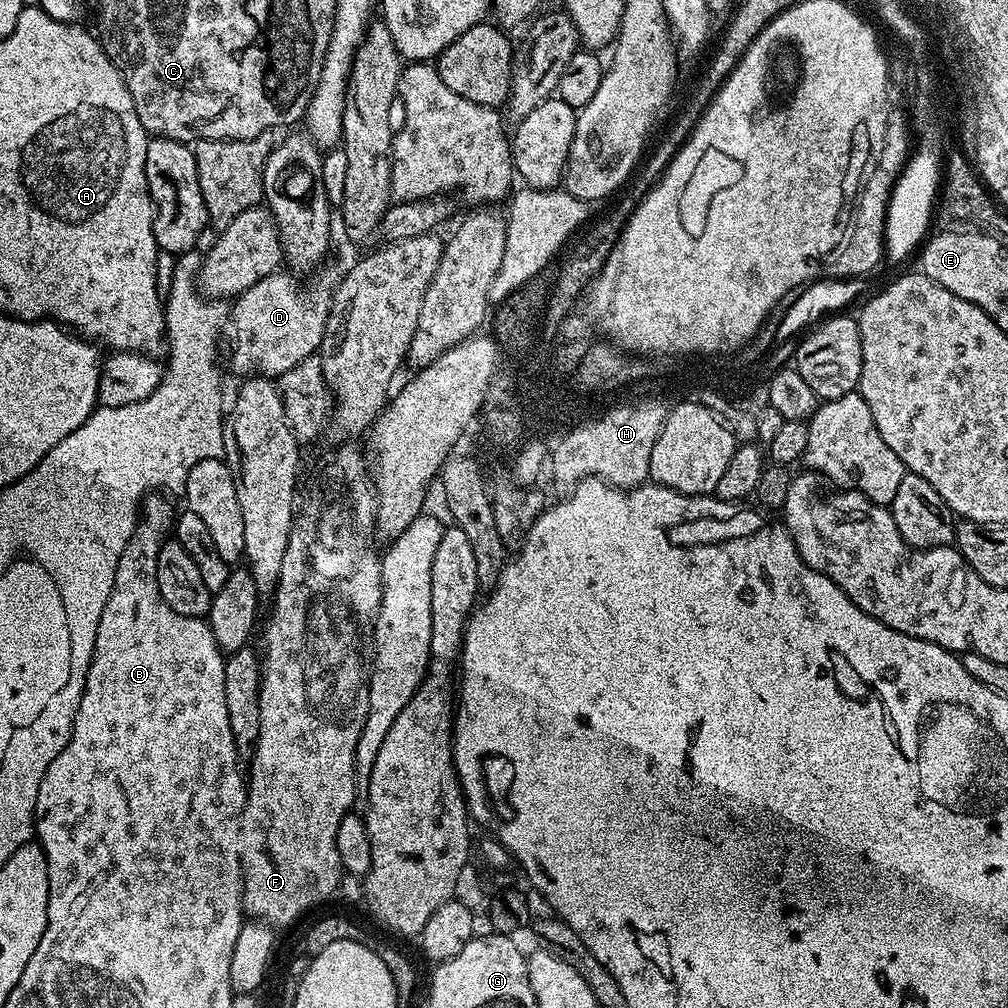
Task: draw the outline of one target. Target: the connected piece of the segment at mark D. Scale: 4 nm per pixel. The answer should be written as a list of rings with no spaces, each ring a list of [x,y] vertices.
[[[288,270],[272,272],[262,282],[254,282],[250,290],[235,297],[230,308],[230,328],[236,333],[232,336],[232,368],[244,374],[259,373],[265,378],[279,378],[286,370],[294,370],[298,362],[317,355],[324,331],[328,325],[328,308],[332,304],[333,281],[316,280],[309,288],[303,288],[297,277]]]

